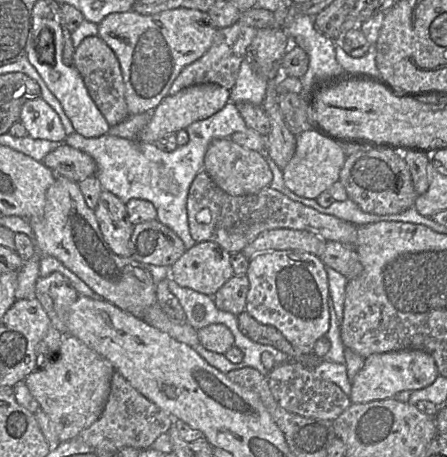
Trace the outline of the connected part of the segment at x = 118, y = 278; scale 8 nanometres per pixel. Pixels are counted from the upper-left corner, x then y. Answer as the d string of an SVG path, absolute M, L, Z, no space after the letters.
M56 176L48 188L40 214L28 219L33 230L36 253L18 270L16 300L33 298L41 256L51 256L78 276L103 300L143 320L146 310L156 303L155 283L146 266L116 255L107 245L94 210L90 209L78 183Z

